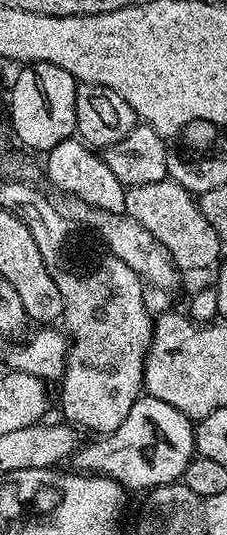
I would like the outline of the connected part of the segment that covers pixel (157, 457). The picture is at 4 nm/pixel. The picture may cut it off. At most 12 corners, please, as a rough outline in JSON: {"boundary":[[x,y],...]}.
{"boundary":[[142,395],[71,465],[129,491],[180,482],[194,422]]}

